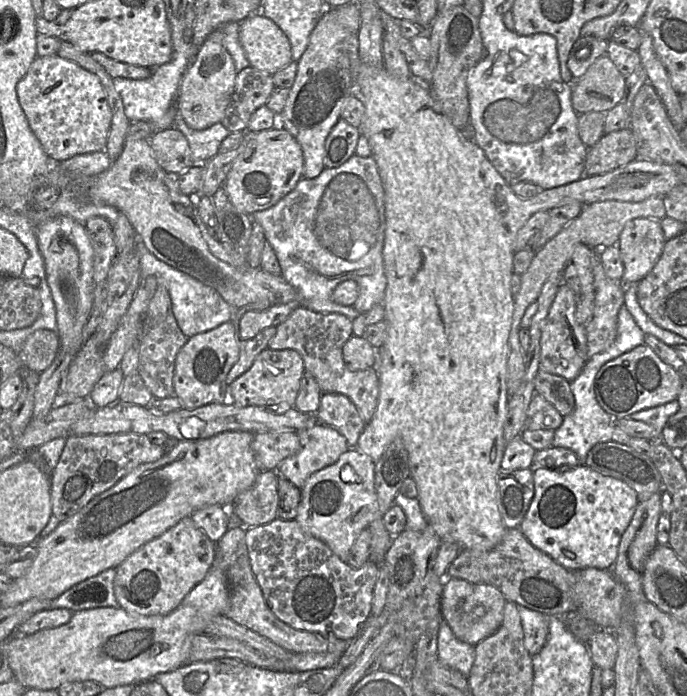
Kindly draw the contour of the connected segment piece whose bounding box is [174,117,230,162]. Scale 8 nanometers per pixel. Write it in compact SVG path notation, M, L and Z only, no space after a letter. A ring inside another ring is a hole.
M178 117L174 127L187 138L193 161L207 162L216 156L223 140L230 134L222 123L216 123L205 130L195 130L181 117Z

